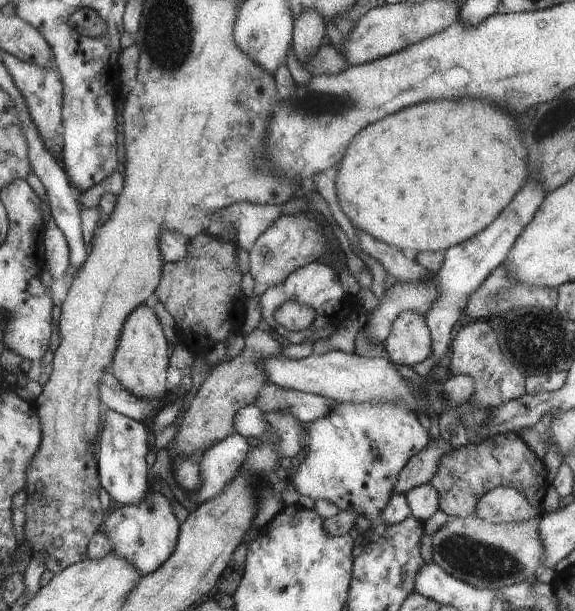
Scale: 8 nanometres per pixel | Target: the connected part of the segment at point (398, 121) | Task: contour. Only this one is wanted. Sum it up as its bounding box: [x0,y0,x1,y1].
[331,99,526,253]

